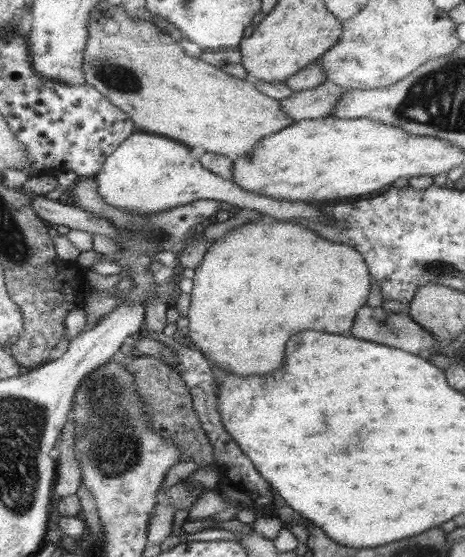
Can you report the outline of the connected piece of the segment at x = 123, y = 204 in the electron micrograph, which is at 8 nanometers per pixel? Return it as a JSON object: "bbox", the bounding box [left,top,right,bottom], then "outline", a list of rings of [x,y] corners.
{"bbox":[96,133,330,223],"outline":[[[134,133],[108,157],[103,170],[96,175],[101,196],[114,207],[141,214],[158,213],[185,206],[200,200],[224,201],[238,209],[252,209],[265,218],[279,222],[305,219],[312,223],[327,223],[330,219],[307,202],[270,199],[246,191],[232,180],[223,179],[203,166],[201,158],[192,157],[191,148],[172,138]]]}

